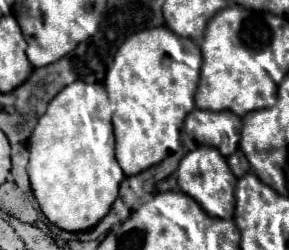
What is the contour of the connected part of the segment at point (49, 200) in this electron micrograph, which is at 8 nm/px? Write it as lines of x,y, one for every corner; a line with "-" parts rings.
74,81
64,87
38,119
28,149
31,188
50,223
64,231
86,231
110,211
124,173
114,157
112,107
103,84

